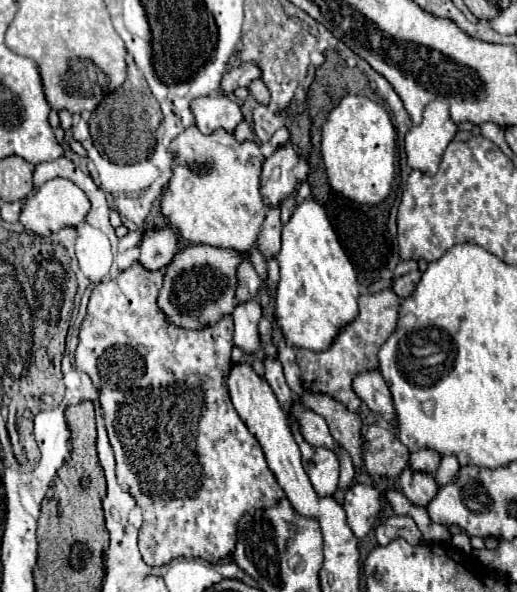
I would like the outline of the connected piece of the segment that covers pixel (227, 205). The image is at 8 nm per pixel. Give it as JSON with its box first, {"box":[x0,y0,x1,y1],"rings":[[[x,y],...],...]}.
{"box":[161,126,267,310],"rings":[[[191,126],[173,140],[171,150],[175,152],[175,170],[163,188],[161,212],[185,240],[193,244],[231,248],[243,254],[263,280],[259,288],[259,302],[263,310],[267,310],[267,258],[257,248],[267,212],[267,204],[263,204],[263,196],[259,192],[259,176],[265,160],[259,144],[253,140],[237,142],[235,136],[225,130],[203,136],[199,128]]]}

